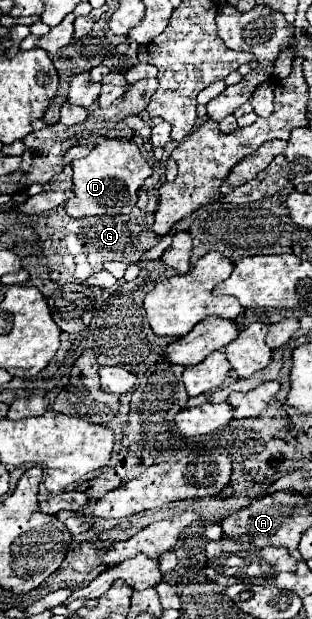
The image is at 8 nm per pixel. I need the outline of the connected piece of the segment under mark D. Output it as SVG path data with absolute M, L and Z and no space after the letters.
M106 139L96 145L86 157L72 161L72 191L74 199L66 201L66 213L70 217L88 215L116 215L116 199L122 189L140 189L144 179L152 173L138 147L128 139Z

